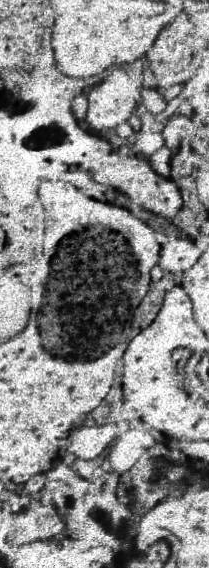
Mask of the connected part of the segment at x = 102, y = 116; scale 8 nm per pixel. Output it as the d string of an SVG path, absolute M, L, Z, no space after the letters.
M116 69L90 91L88 125L96 131L116 129L134 115L136 105L138 101L132 93L132 79L128 73Z

